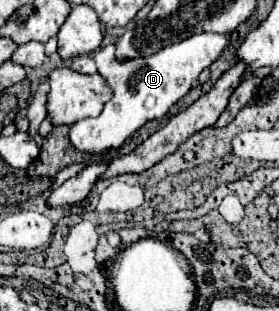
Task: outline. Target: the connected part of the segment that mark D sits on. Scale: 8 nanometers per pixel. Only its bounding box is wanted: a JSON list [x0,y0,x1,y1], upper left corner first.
[71,32,229,152]

